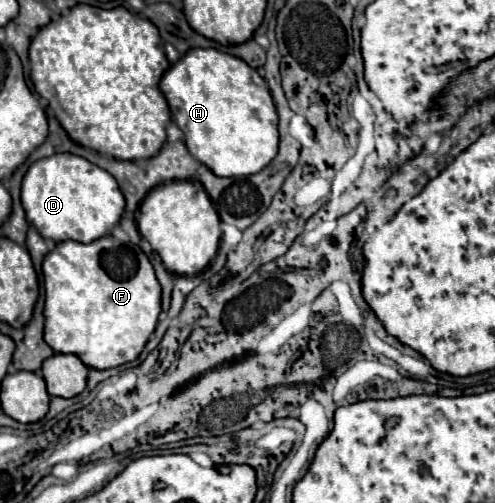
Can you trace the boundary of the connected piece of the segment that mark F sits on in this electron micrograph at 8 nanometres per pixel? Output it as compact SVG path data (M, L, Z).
M111 234L93 240L91 244L65 240L51 250L43 260L45 282L45 342L53 352L75 354L85 366L105 370L135 360L149 336L153 334L161 310L161 284L147 254L133 246L121 244Z

